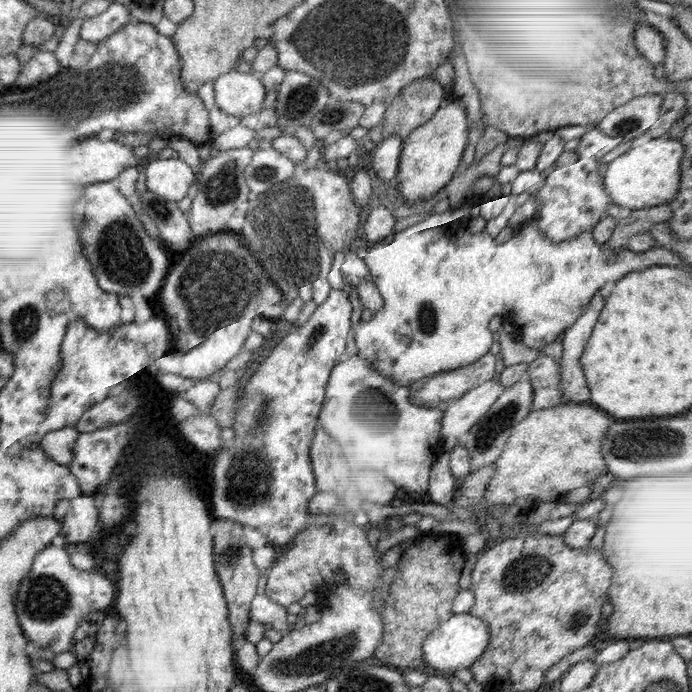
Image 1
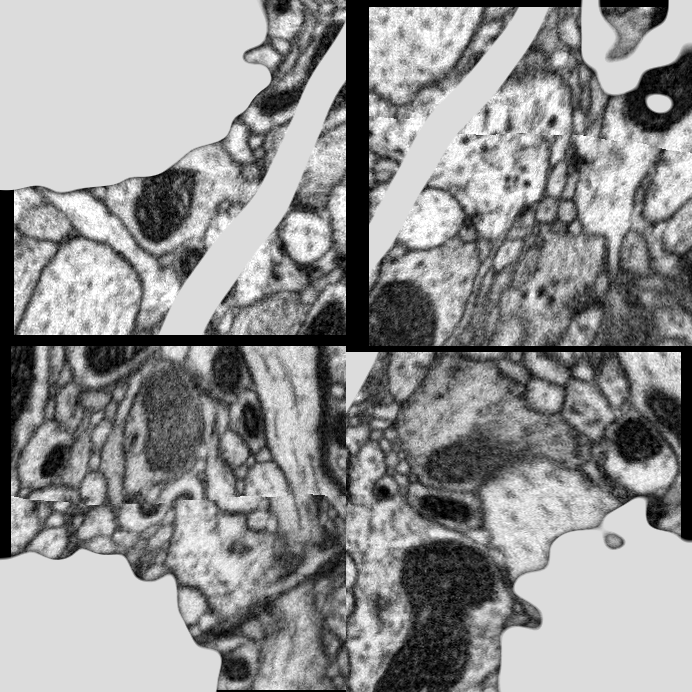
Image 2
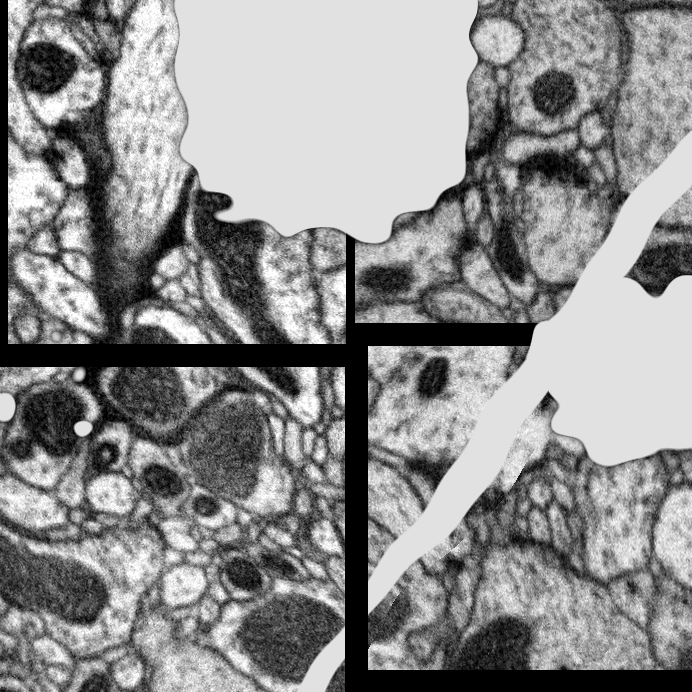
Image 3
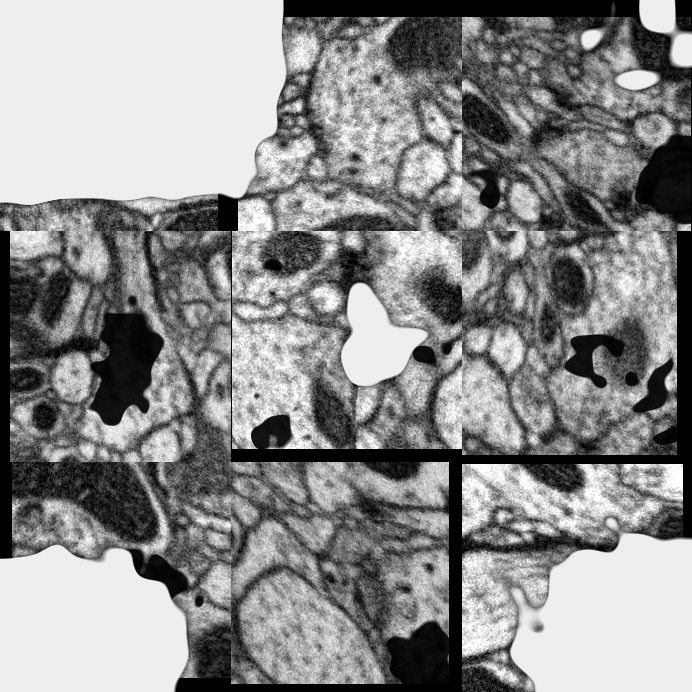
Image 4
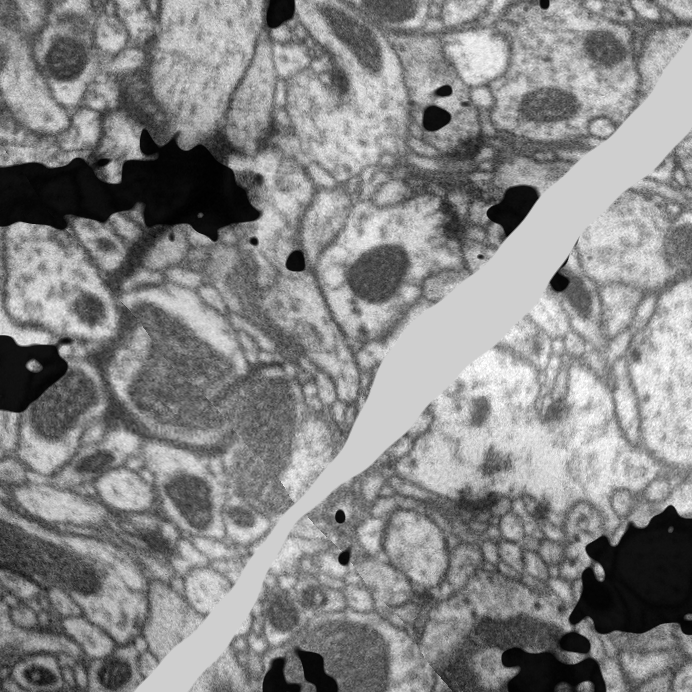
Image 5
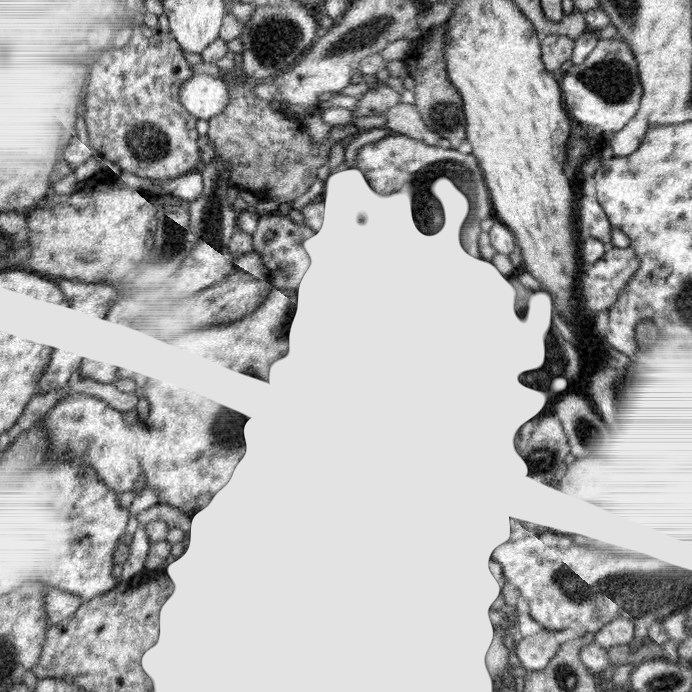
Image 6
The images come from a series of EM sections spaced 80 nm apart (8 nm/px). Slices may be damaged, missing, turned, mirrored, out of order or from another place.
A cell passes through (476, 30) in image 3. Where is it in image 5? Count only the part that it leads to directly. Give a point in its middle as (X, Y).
(479, 54)

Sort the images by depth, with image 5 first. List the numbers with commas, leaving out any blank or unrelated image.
5, 1, 3, 6, 4, 2

